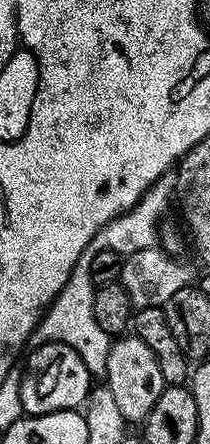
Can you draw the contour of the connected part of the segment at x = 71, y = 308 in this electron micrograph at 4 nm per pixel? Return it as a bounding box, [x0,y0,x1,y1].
[33,174,177,376]

